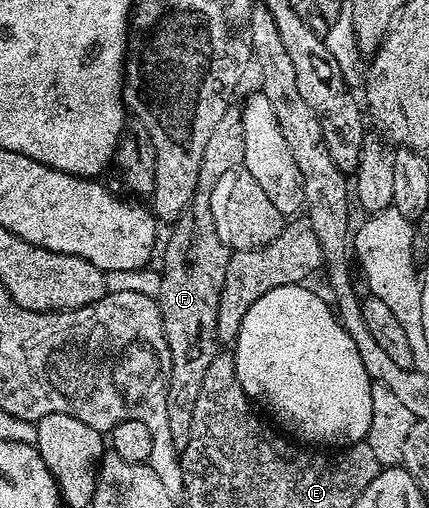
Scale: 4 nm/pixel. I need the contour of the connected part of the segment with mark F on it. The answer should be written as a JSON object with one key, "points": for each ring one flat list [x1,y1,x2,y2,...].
{"points":[[229,105,227,112,218,120,210,140,206,140,206,152,202,156,202,168,198,172,196,194,192,204,184,215,171,227,172,235,164,246,164,266,162,265,162,288,159,304,162,316,162,328,166,336,166,344,170,348,170,372,172,381,168,384,166,396,166,417,170,423,170,436,178,451,184,450,190,440,190,424,194,416,194,404,198,400,198,392,202,392,202,376,206,376,206,368,210,368,210,360,218,353,216,324,218,322,218,300,222,296,222,284,226,280,226,264,230,264,232,251,218,236,218,228,210,221,210,192,214,184,218,184,218,176,230,172,230,168,238,168,244,164,244,119,239,105]]}

